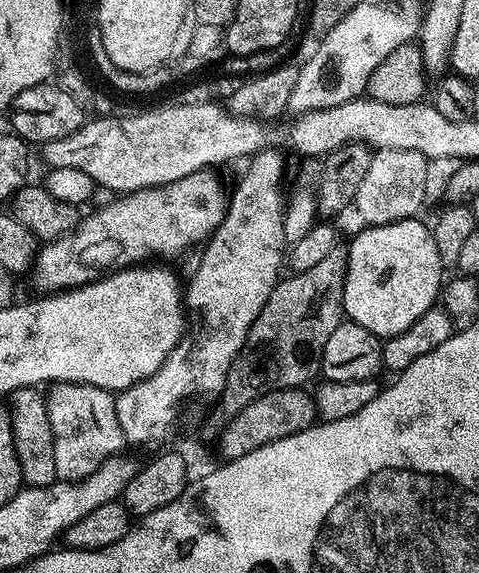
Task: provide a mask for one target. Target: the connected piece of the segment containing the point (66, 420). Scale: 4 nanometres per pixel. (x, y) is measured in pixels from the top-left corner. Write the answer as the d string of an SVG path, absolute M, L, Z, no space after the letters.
M58 383L48 393L46 410L52 423L56 447L56 475L60 481L82 482L110 457L123 452L120 419L116 419L115 394L91 385Z

